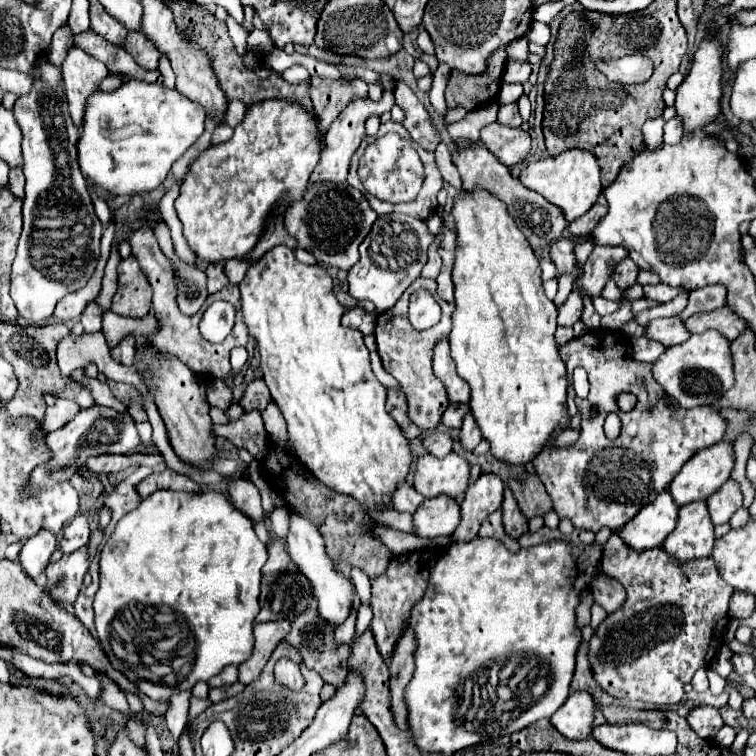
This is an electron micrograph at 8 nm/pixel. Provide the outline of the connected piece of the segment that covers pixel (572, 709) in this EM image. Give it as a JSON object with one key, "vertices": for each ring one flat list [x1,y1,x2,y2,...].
{"vertices":[[573,692,567,704,551,716,551,724,569,740,587,740,593,730,595,708,595,698,589,692]]}

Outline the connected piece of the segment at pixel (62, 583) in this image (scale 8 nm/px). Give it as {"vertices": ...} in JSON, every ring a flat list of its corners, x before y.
{"vertices":[[87,546,63,556,57,562,51,562,47,566,47,578,49,578,49,596,65,602,73,602,81,590,83,576,89,570,89,552]]}

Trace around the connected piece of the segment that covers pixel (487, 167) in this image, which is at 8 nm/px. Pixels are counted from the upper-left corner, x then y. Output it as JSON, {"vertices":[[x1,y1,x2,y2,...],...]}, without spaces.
{"vertices":[[471,144,467,148,461,148,455,152,453,162,455,162,455,166,463,178,463,188,467,192,473,192,475,188,483,188,483,190,491,192,495,198,499,198,507,206,507,212,515,220,517,228,531,242,531,246,535,246,535,248,547,246,551,240,561,238,563,230,567,228,567,220,565,220,563,210,551,202,547,202,539,192,525,188,517,178,513,178,509,174,509,170,485,146]]}

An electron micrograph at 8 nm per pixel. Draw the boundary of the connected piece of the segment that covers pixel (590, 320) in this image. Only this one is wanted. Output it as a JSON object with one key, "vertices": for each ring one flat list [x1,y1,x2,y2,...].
{"vertices":[[584,293,581,295,584,301,584,310,580,320,588,330,596,330,600,327,601,317,595,311,591,298]]}

